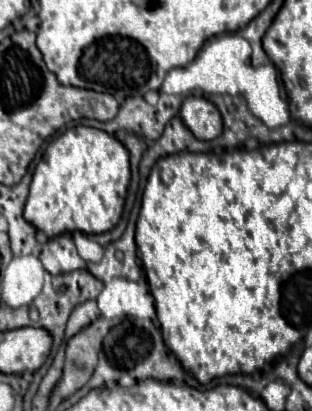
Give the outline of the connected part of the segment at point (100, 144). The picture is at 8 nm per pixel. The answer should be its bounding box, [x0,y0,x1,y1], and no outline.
[24,126,130,238]

